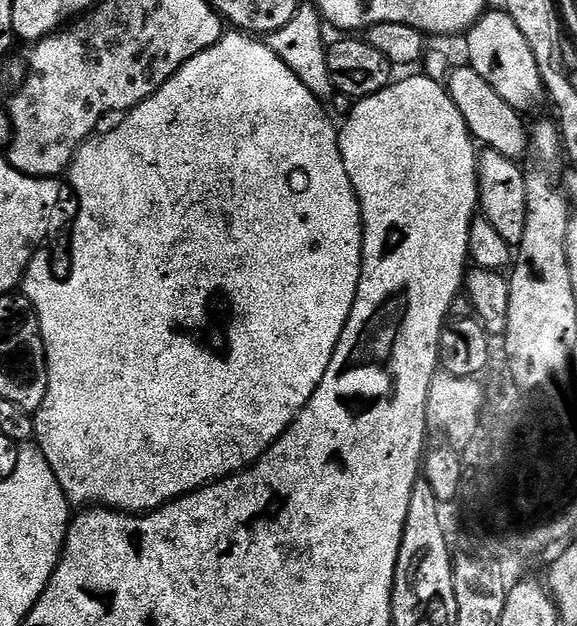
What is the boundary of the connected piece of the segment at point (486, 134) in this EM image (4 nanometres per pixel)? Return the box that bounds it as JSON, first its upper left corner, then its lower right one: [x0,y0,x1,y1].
[446,64,530,161]

